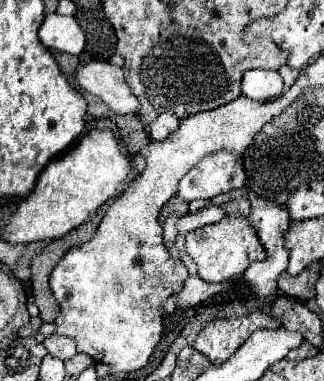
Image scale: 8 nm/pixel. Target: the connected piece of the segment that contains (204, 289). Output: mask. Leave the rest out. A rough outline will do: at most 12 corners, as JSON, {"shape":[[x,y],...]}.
{"shape":[[188,275],[178,307],[196,307],[228,289],[232,281],[206,283]]}

